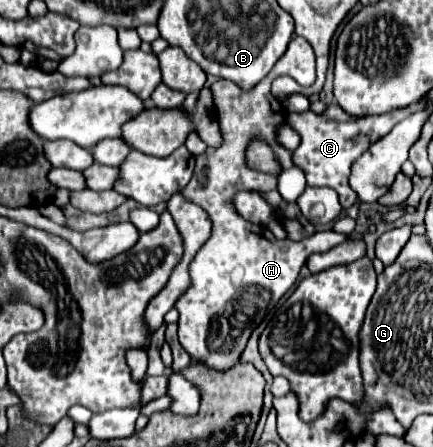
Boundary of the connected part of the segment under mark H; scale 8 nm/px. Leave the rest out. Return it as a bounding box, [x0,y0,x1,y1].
[175,38,347,370]

